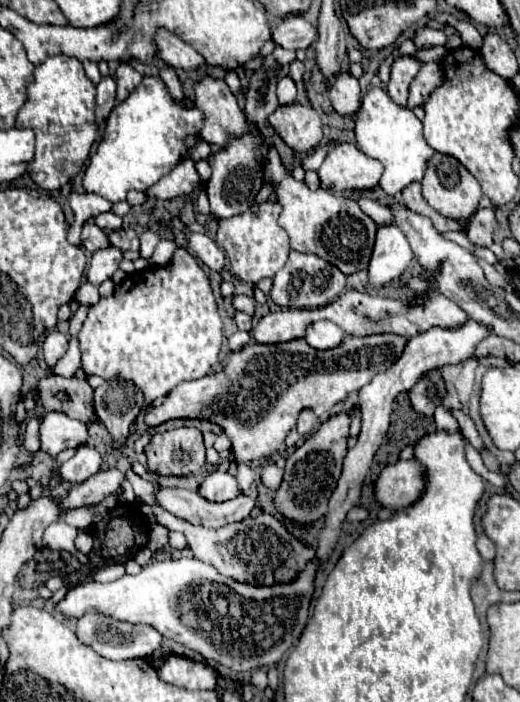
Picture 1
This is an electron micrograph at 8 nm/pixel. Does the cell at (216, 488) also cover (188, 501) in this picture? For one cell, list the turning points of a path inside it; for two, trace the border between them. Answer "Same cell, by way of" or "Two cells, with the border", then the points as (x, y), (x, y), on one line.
Two cells, with the border (198, 491), (203, 498), (211, 502), (225, 502), (242, 494)

